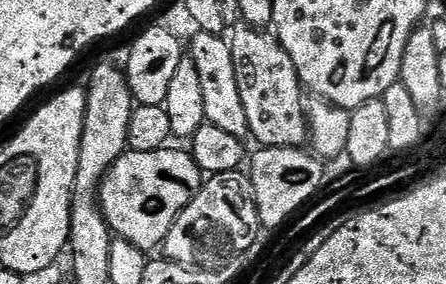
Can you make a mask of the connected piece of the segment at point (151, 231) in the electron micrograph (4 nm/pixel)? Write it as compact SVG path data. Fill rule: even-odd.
M174 147L151 152L127 150L110 167L110 173L102 179L102 187L98 189L98 202L111 233L119 240L132 242L132 246L147 254L153 253L153 248L161 249L178 212L192 202L204 183L204 173L193 155Z

